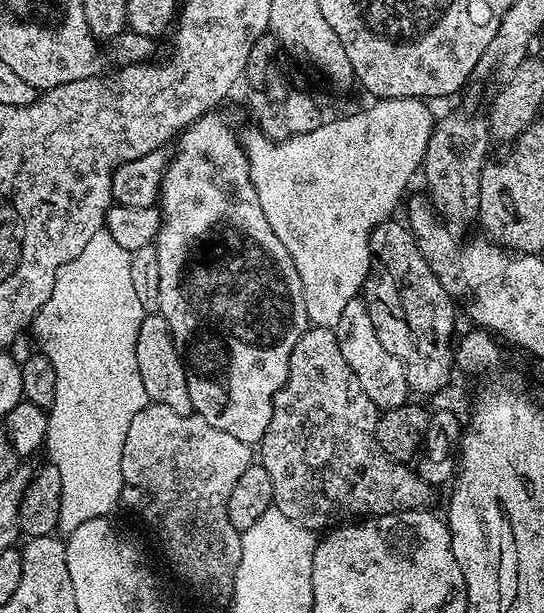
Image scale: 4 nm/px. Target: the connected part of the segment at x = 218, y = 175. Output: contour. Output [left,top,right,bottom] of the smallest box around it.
[156,110,308,445]

